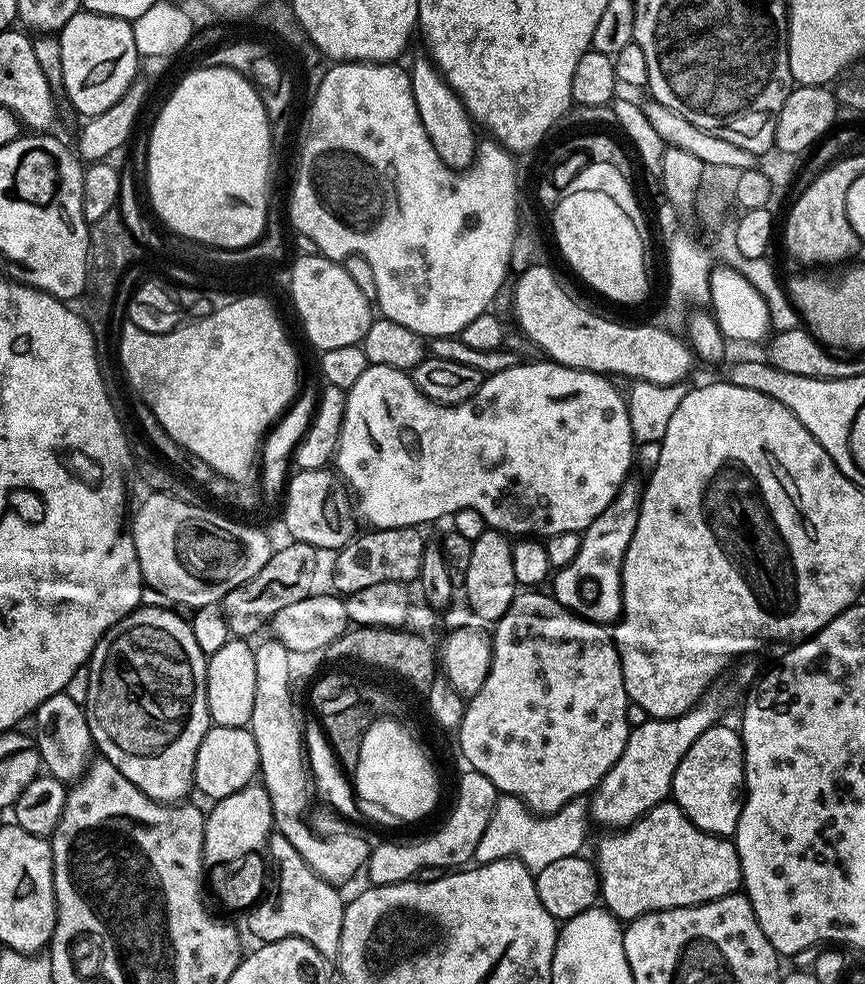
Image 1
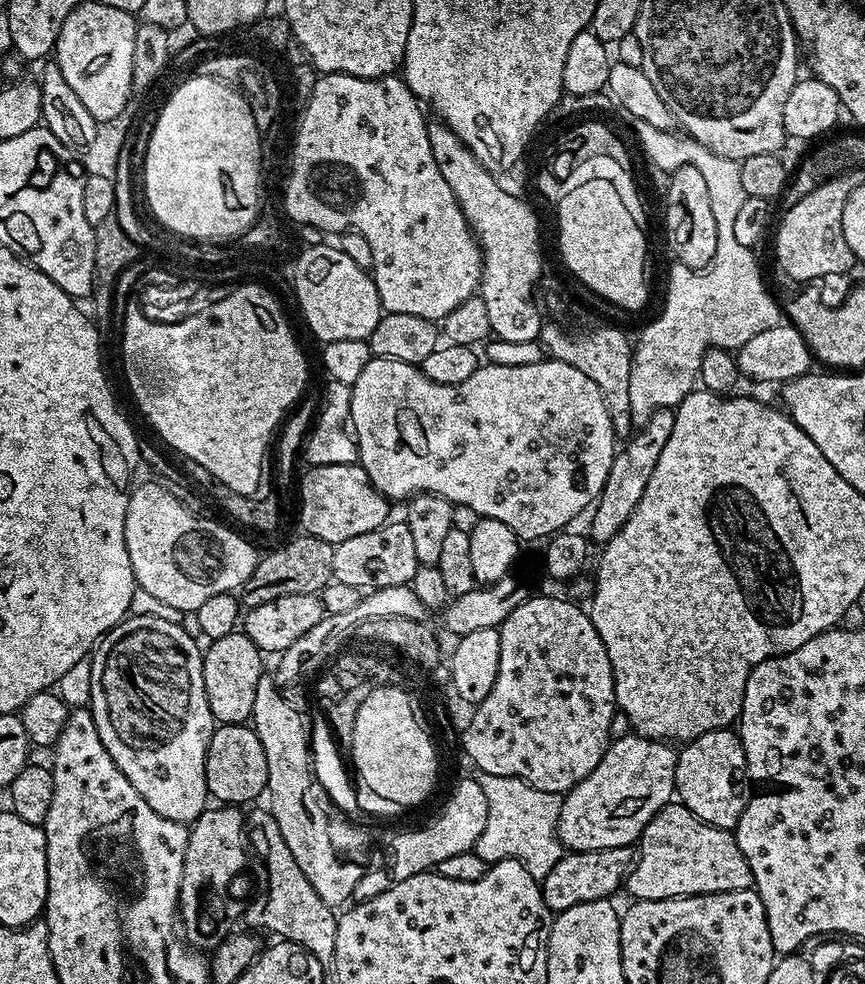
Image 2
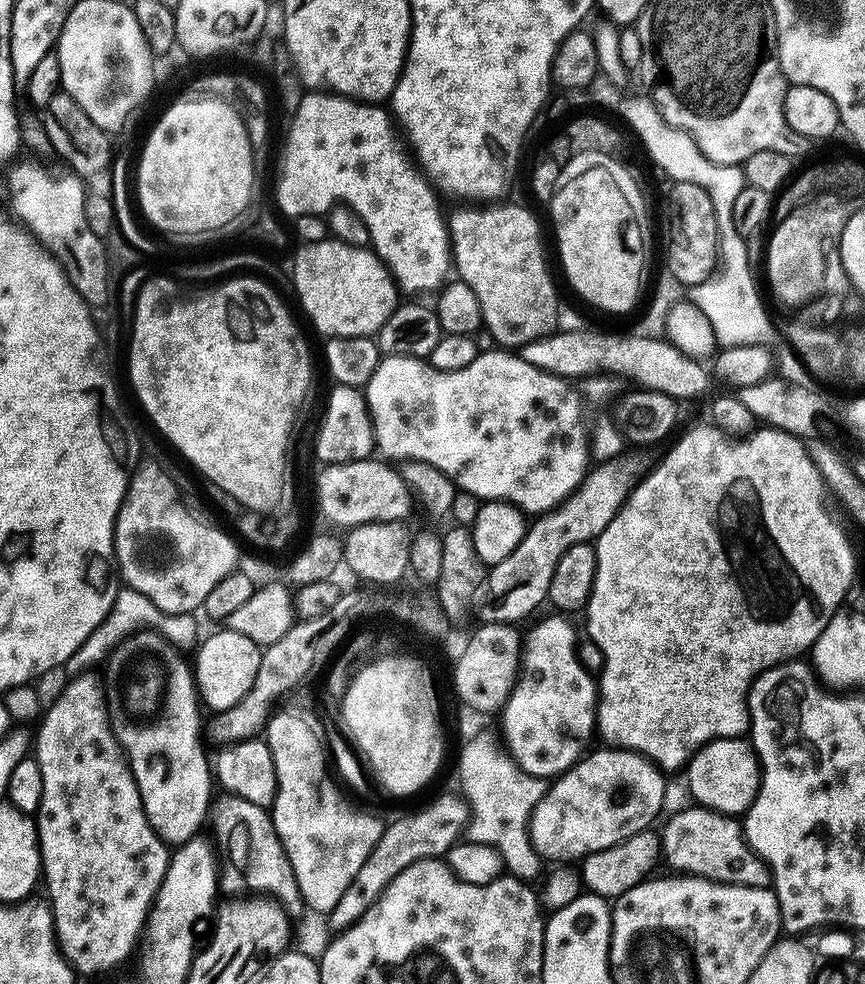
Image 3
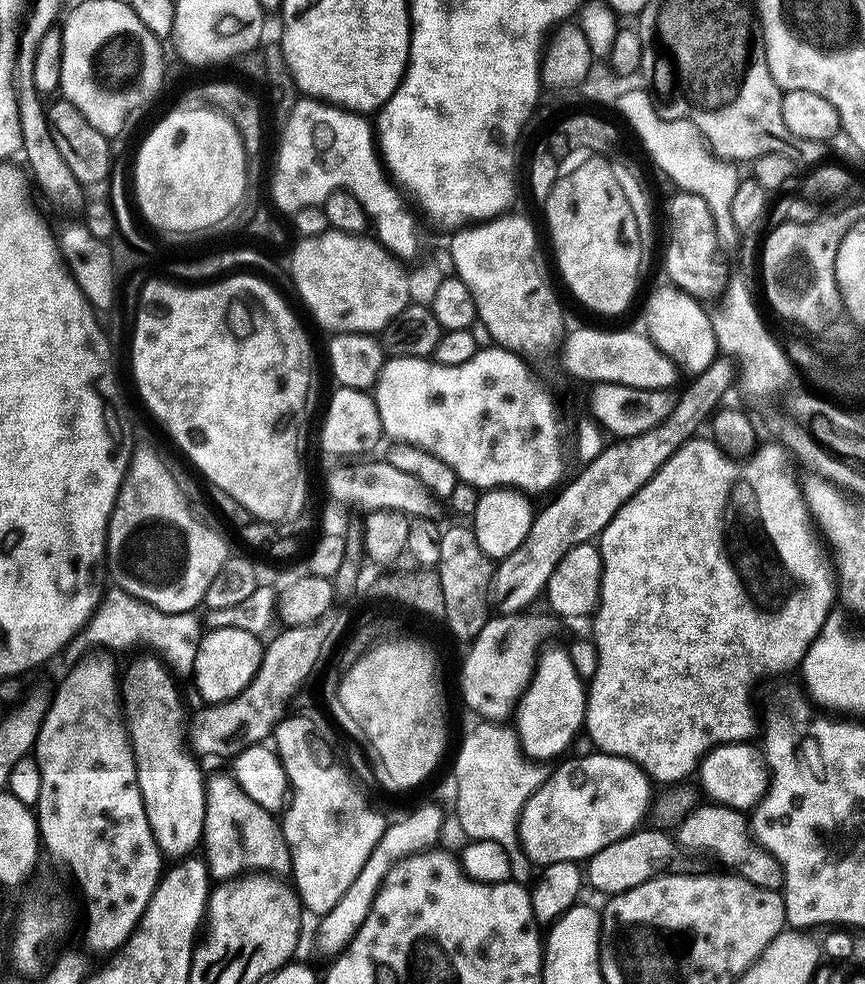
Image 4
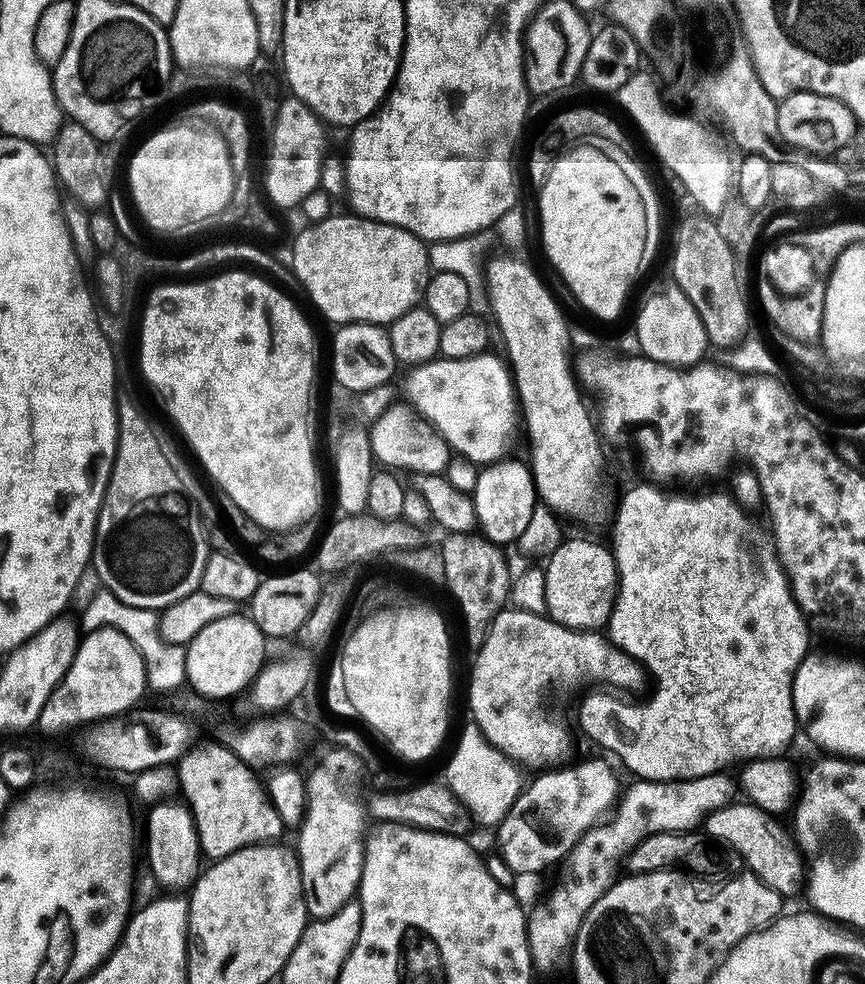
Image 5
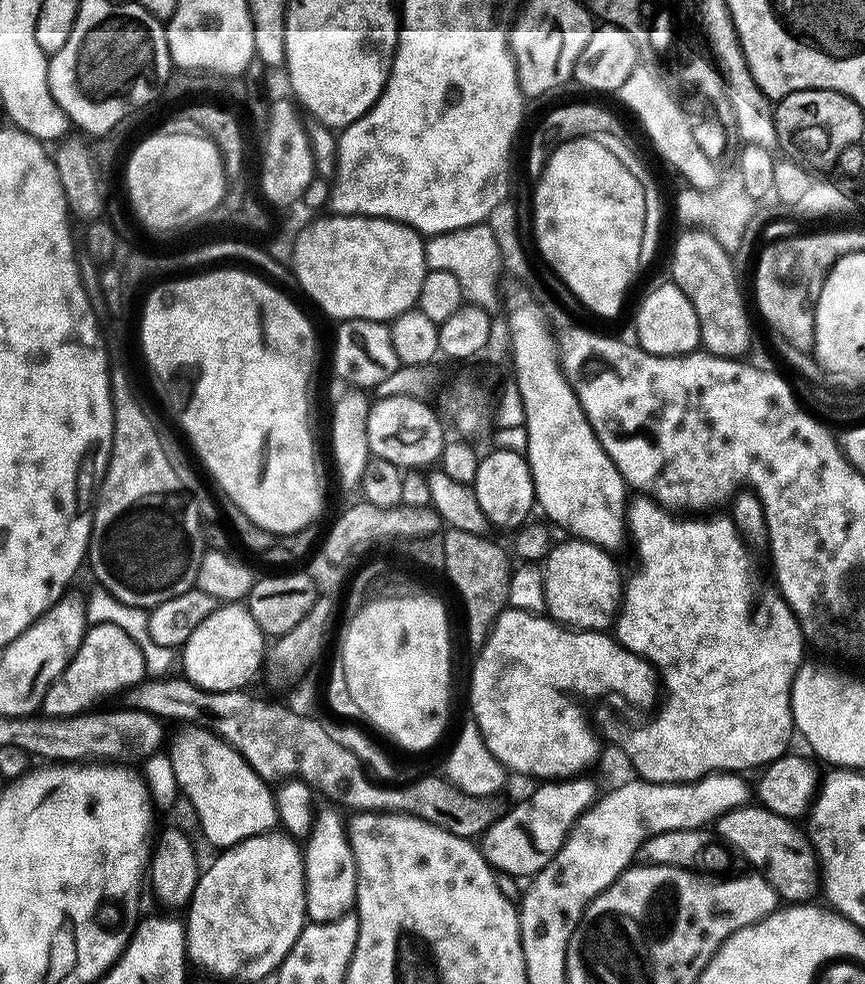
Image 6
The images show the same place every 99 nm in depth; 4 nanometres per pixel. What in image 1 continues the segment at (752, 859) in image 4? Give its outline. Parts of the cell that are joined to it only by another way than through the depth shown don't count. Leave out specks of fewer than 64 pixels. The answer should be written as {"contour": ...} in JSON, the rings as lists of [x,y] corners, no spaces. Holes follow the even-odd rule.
{"contour":[[[675,802],[656,804],[635,824],[604,835],[608,836],[601,838],[594,855],[596,870],[600,874],[600,900],[603,907],[621,922],[631,922],[651,912],[705,904],[741,891],[740,859],[735,843],[692,824]]]}

